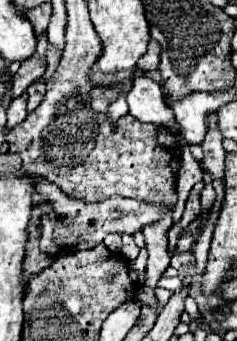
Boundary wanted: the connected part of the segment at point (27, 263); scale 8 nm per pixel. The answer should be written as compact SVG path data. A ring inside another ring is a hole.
M34 206L32 208L32 218L30 218L30 224L28 224L28 244L26 244L26 258L24 258L24 282L30 280L32 274L40 272L42 268L50 266L54 256L48 256L48 254L42 254L38 250L38 238L40 238L40 216L42 212Z

